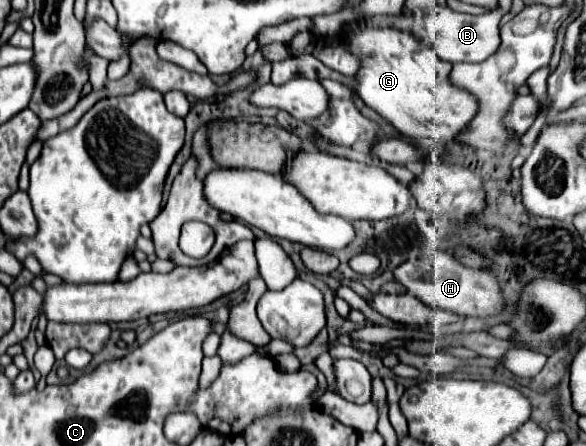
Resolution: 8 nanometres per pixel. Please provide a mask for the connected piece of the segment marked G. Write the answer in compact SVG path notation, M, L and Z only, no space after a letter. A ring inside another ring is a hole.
M363 29L349 35L347 45L363 61L355 79L357 95L367 107L375 109L405 137L427 137L445 149L459 145L469 151L469 147L461 145L457 137L479 111L479 101L475 101L475 95L467 93L467 89L459 89L451 83L451 63L441 61L431 45L395 29Z

